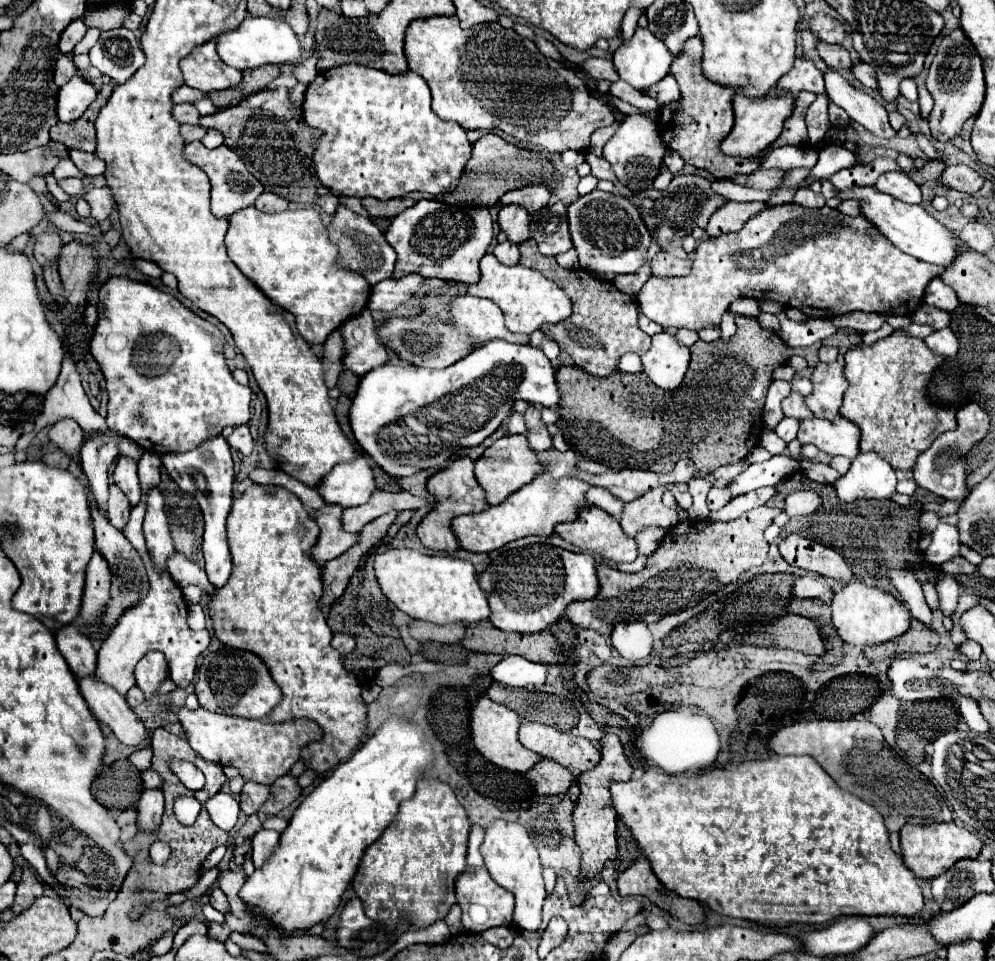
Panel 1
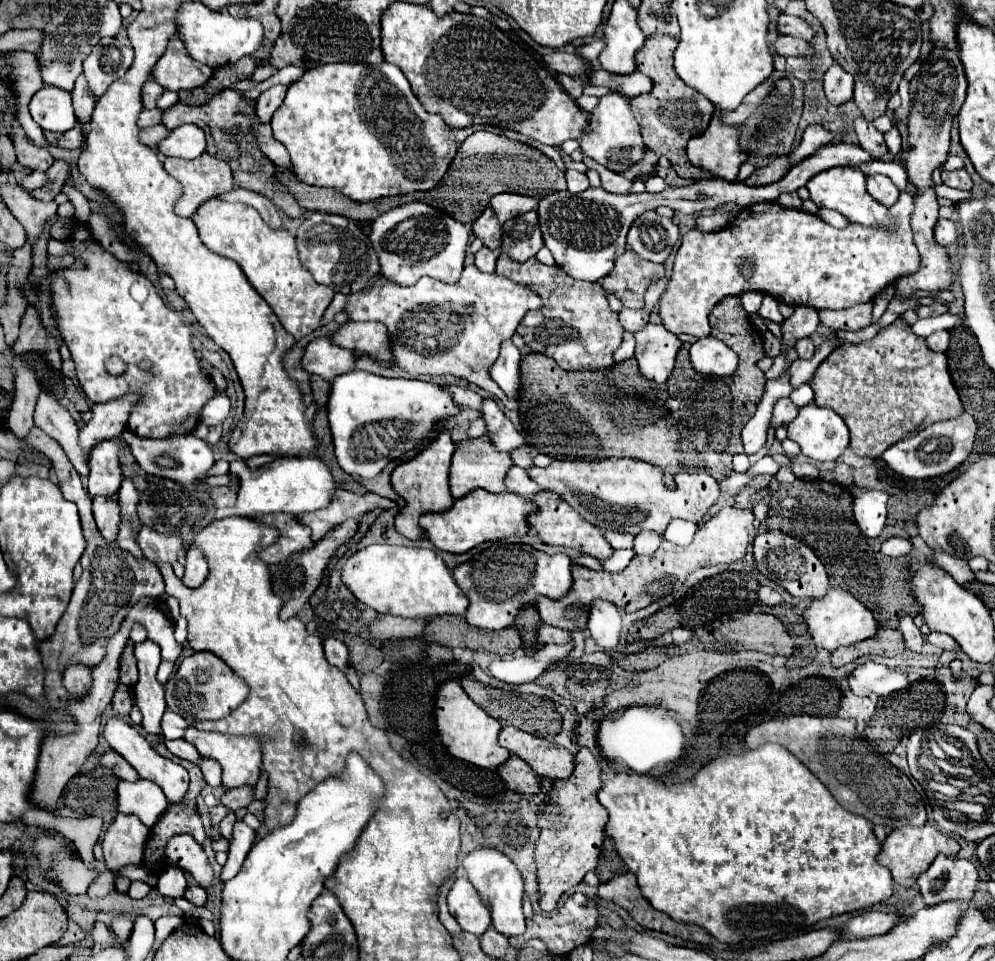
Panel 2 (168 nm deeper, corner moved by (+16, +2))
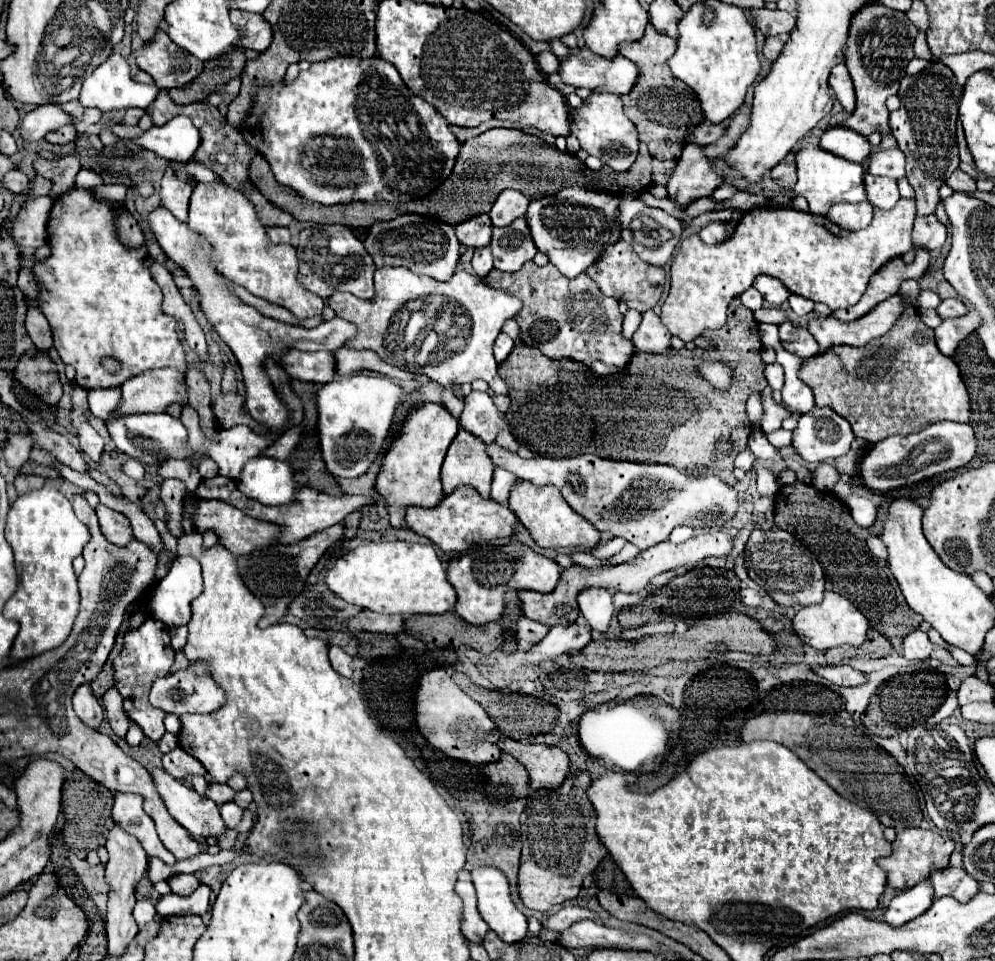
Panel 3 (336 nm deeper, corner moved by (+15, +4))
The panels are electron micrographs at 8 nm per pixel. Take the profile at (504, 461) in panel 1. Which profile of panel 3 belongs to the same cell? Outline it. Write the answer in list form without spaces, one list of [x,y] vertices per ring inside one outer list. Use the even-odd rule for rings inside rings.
[[[459,429],[443,461],[441,481],[445,495],[453,493],[461,485],[471,485],[481,493],[481,497],[489,499],[493,471],[495,463],[487,455],[487,445],[469,431]]]

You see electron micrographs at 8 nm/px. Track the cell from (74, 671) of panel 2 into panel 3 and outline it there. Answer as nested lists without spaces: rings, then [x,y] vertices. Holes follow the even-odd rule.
[[[83,683],[81,687],[77,687],[77,691],[73,695],[73,709],[75,709],[77,717],[93,729],[97,729],[99,723],[103,721],[103,707],[97,701],[97,697],[93,695],[89,683]]]

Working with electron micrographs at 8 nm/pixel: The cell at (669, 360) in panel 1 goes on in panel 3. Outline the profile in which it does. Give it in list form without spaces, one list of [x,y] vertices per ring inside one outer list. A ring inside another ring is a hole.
[[[647,311],[643,315],[643,321],[639,325],[639,329],[633,335],[633,345],[637,351],[645,351],[645,353],[665,353],[671,347],[671,333],[669,329],[661,323],[661,319],[653,313]]]

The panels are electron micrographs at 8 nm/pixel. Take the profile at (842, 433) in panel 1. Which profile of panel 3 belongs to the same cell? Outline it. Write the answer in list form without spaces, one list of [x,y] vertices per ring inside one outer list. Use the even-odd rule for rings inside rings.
[[[813,407],[809,413],[799,417],[799,425],[793,431],[793,447],[795,447],[795,451],[805,461],[811,461],[811,463],[823,463],[827,459],[843,457],[851,449],[853,439],[855,437],[853,437],[851,425],[829,407]]]

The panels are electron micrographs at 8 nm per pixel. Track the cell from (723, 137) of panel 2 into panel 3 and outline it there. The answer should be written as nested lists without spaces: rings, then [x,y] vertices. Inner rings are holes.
[[[687,143],[677,167],[669,177],[667,193],[669,199],[685,207],[693,199],[711,195],[721,183],[723,177],[715,173],[713,159],[705,155],[705,147],[699,143]]]

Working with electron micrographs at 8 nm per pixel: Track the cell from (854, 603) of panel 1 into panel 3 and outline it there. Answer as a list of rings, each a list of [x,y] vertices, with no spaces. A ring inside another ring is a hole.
[[[825,591],[825,597],[821,603],[801,607],[797,611],[797,615],[793,617],[793,627],[795,627],[795,631],[803,643],[807,643],[815,649],[827,651],[827,649],[839,647],[839,645],[861,645],[861,643],[865,643],[867,631],[869,631],[869,621],[845,597],[841,597],[839,593]]]

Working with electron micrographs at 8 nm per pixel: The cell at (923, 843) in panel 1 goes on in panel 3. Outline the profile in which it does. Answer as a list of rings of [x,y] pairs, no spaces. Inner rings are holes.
[[[909,827],[909,829],[903,829],[901,833],[897,833],[895,841],[891,843],[893,851],[891,855],[887,857],[879,857],[877,863],[881,865],[881,869],[887,871],[887,883],[889,887],[893,889],[909,889],[913,885],[917,885],[919,881],[927,879],[929,877],[929,871],[931,867],[947,867],[949,865],[949,855],[953,853],[955,849],[955,843],[931,829],[921,829],[921,827]]]

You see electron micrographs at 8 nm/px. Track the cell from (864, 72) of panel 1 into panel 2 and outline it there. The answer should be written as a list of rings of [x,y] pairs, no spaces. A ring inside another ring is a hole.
[[[834,63],[822,77],[824,93],[832,105],[842,105],[852,99],[854,91],[854,77],[846,73],[838,63]]]

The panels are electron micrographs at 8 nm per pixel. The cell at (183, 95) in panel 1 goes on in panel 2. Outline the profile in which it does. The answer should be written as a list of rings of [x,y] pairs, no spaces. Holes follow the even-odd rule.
[[[148,79],[144,83],[144,89],[142,89],[142,105],[144,109],[154,109],[156,107],[156,99],[162,95],[162,87],[154,83],[154,79]]]

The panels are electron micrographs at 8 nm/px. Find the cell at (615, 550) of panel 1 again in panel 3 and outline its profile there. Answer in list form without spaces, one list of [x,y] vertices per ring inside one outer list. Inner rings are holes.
[[[519,481],[509,497],[509,507],[515,511],[517,519],[529,529],[531,537],[539,547],[583,547],[583,549],[593,549],[601,543],[601,533],[579,513],[575,513],[569,503],[553,489],[551,485],[547,487],[535,487],[527,481]]]

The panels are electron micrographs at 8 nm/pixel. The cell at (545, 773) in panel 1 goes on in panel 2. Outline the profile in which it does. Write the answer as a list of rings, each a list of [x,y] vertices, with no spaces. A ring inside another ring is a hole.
[[[510,755],[508,761],[498,767],[498,775],[502,777],[504,785],[510,791],[516,791],[516,793],[538,793],[540,791],[540,779],[532,771],[532,767],[516,755]]]

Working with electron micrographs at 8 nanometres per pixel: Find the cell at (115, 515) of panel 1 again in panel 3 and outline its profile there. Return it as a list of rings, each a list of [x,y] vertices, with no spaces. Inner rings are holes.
[[[99,503],[95,511],[97,511],[97,517],[99,517],[101,531],[111,543],[123,547],[133,539],[133,533],[129,531],[131,529],[129,519],[123,513],[119,513],[119,511],[103,505],[103,503]]]

